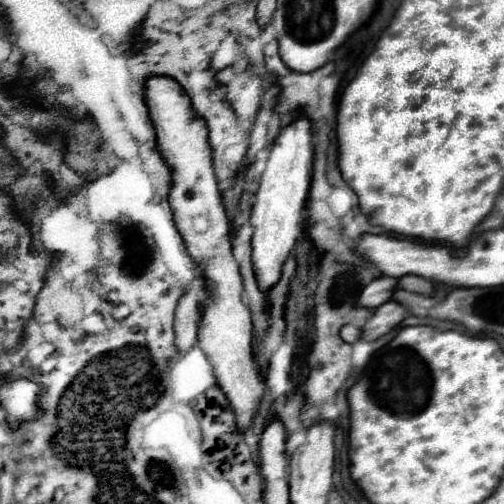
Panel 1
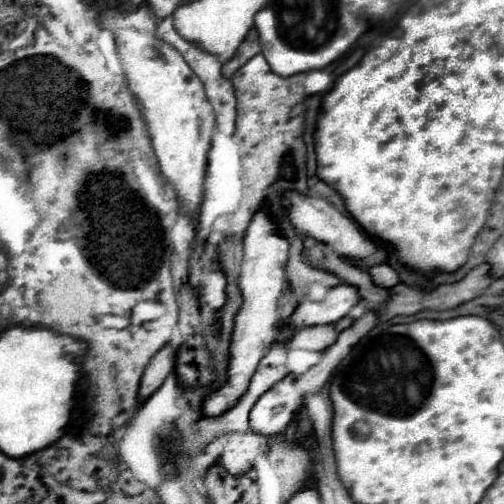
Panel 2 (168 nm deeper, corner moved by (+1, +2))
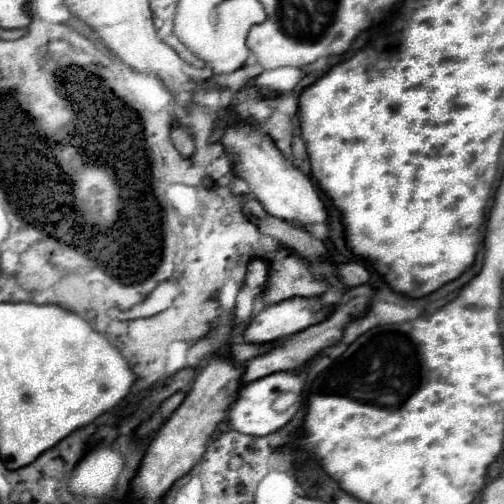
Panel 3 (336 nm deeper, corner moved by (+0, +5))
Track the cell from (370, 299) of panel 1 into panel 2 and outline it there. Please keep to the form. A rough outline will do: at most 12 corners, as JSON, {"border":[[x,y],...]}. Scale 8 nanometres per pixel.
{"border":[[337,285],[319,303],[303,301],[291,325],[327,325],[361,299],[353,285]]}

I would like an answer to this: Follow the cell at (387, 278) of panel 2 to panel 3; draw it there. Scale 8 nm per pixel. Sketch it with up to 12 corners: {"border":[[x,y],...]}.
{"border":[[360,262],[336,264],[338,278],[348,286],[366,284],[370,272]]}

